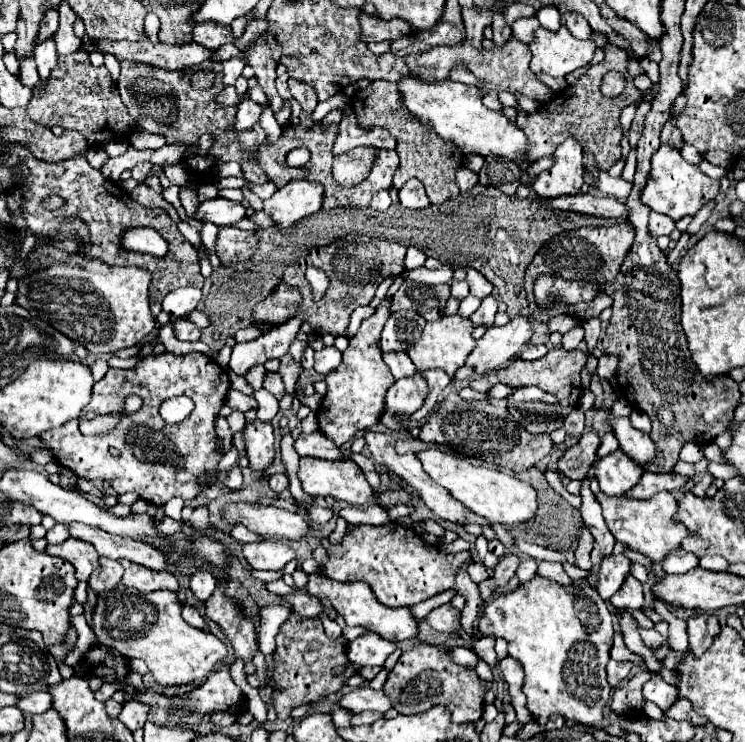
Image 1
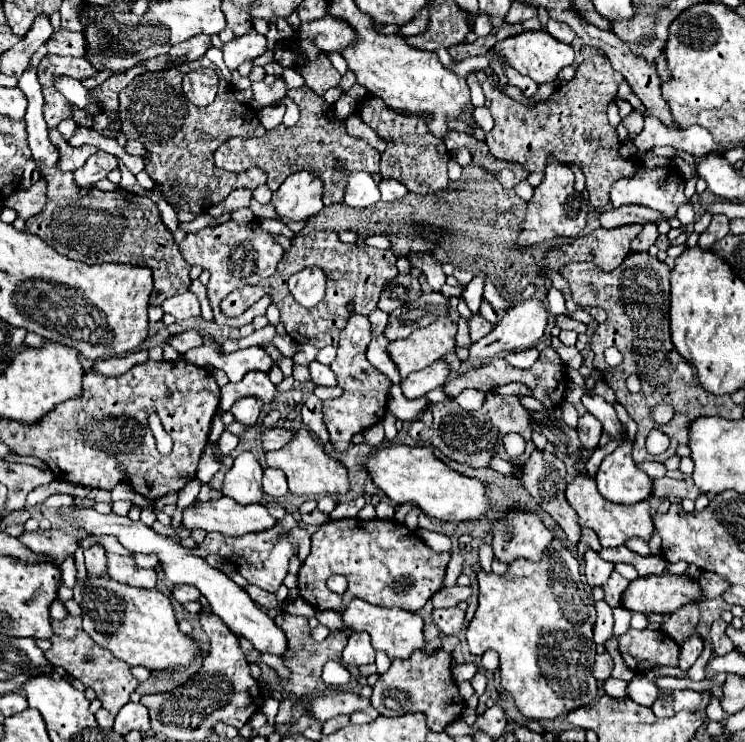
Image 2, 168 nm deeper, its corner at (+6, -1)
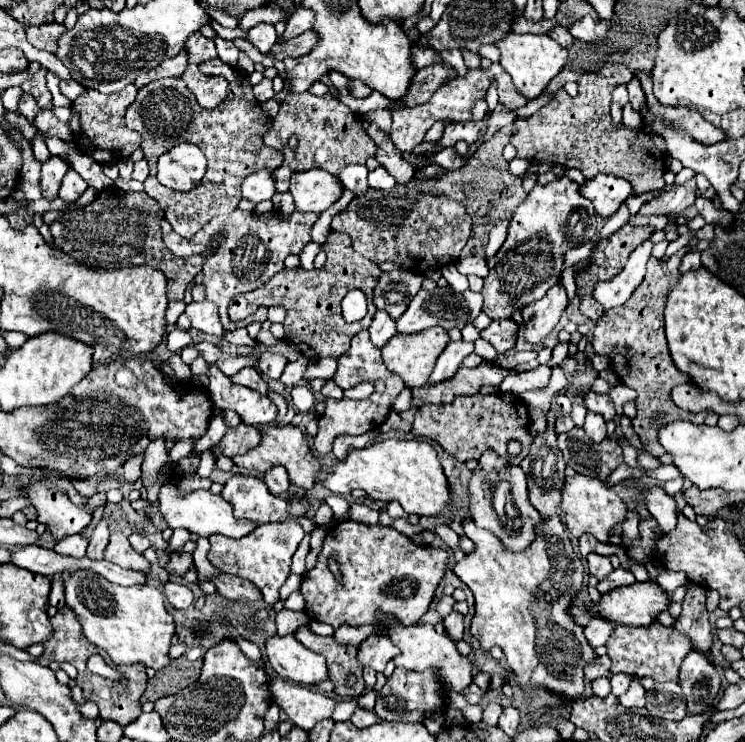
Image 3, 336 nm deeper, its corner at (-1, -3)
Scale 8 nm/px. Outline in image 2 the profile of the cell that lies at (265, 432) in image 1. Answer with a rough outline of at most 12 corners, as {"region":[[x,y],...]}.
{"region":[[249,451],[225,473],[223,495],[259,503],[281,521],[285,509],[265,499],[263,467]]}

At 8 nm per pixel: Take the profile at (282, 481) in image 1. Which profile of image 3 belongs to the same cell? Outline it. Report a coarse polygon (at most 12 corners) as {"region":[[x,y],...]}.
{"region":[[272,467],[264,481],[272,495],[286,495],[290,479],[284,467]]}

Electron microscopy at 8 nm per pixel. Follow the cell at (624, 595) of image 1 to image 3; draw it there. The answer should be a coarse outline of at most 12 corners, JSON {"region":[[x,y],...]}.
{"region":[[618,567],[596,589],[604,595],[612,589],[636,583],[634,575]]}

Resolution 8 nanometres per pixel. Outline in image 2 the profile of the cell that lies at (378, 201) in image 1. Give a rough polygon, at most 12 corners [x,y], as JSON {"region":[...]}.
{"region":[[369,173],[347,175],[343,203],[369,207],[381,199]]}

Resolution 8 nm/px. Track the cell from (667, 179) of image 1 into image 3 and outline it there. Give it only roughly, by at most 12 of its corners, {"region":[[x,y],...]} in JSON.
{"region":[[600,173],[580,193],[598,215],[610,217],[634,189],[626,179]]}

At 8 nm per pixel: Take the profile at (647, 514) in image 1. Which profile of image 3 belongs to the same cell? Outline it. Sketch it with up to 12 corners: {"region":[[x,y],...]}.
{"region":[[566,477],[564,523],[608,543],[630,511],[600,479]]}

